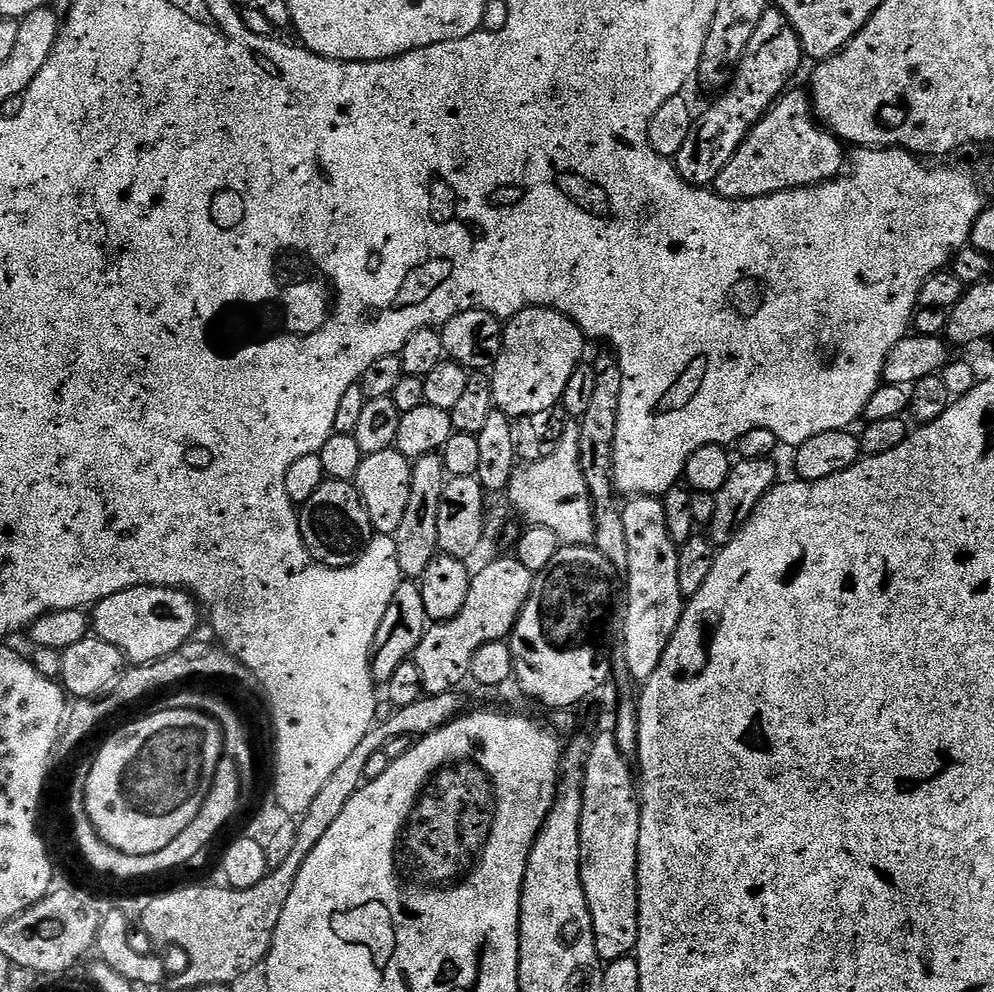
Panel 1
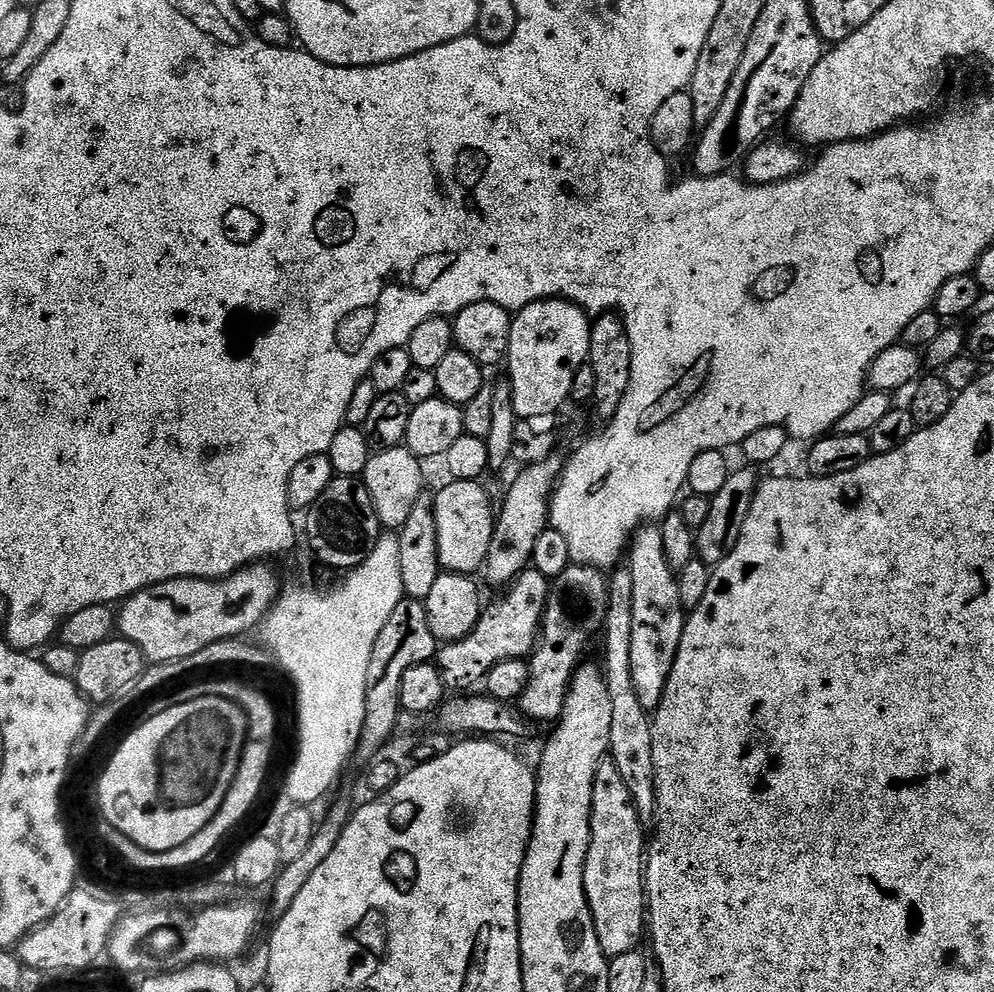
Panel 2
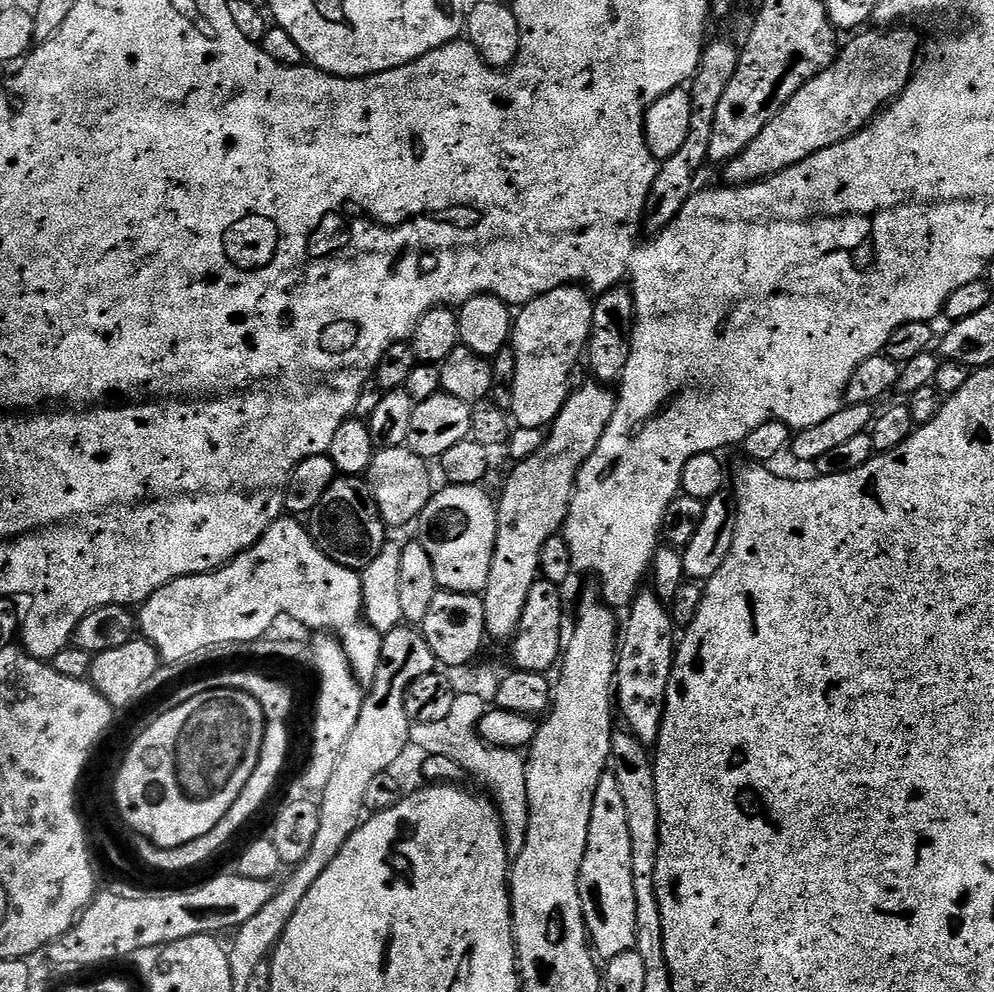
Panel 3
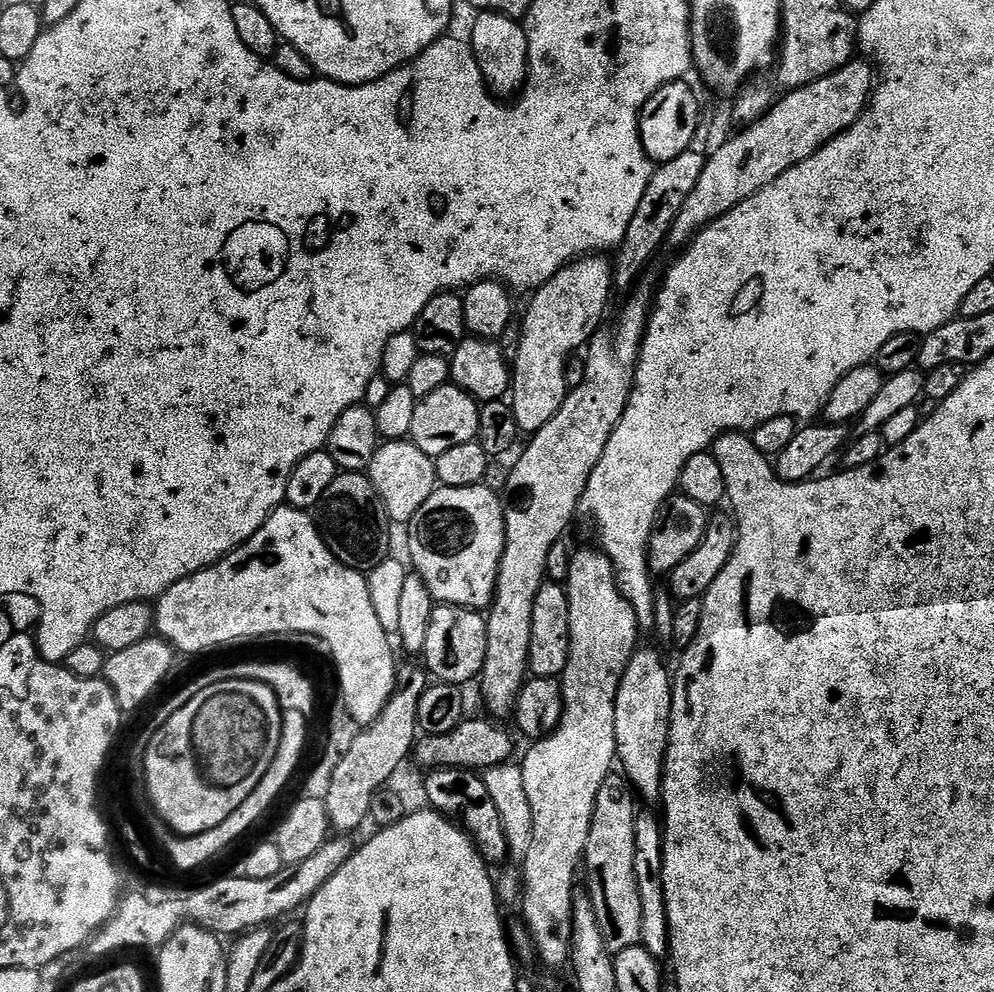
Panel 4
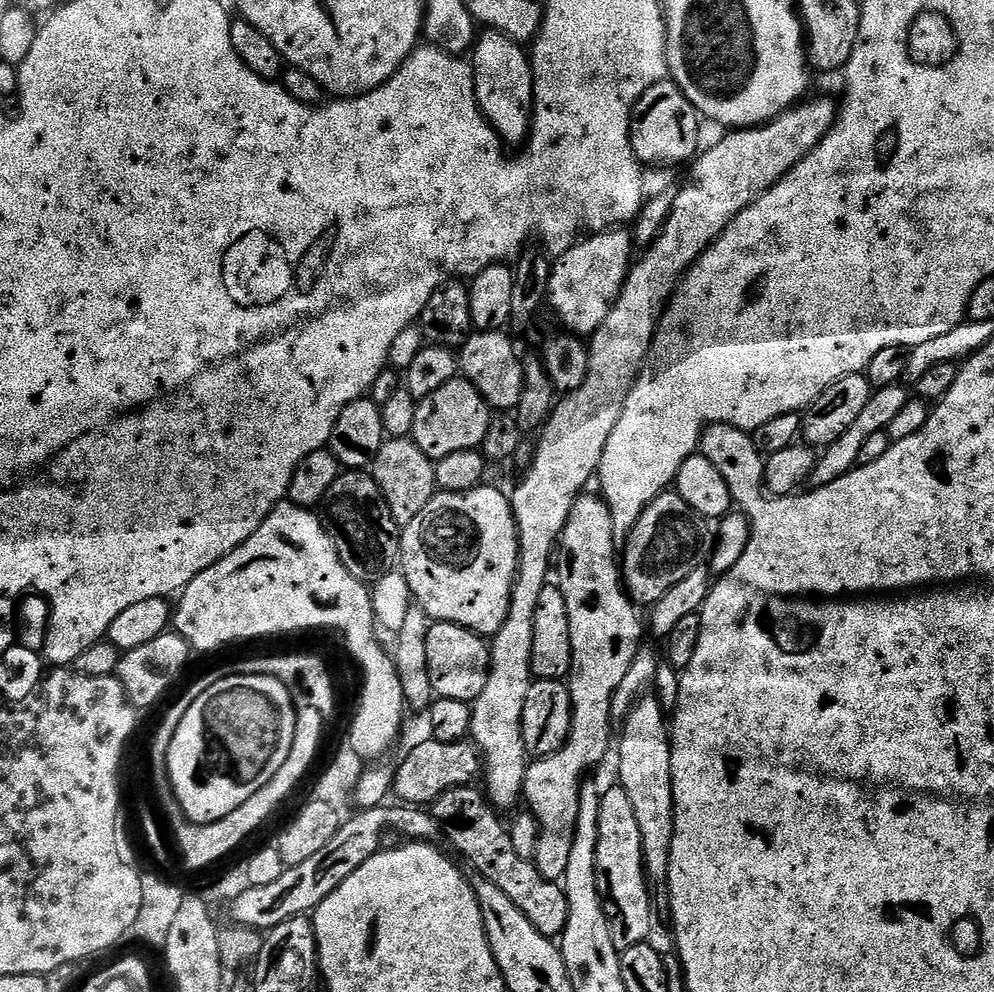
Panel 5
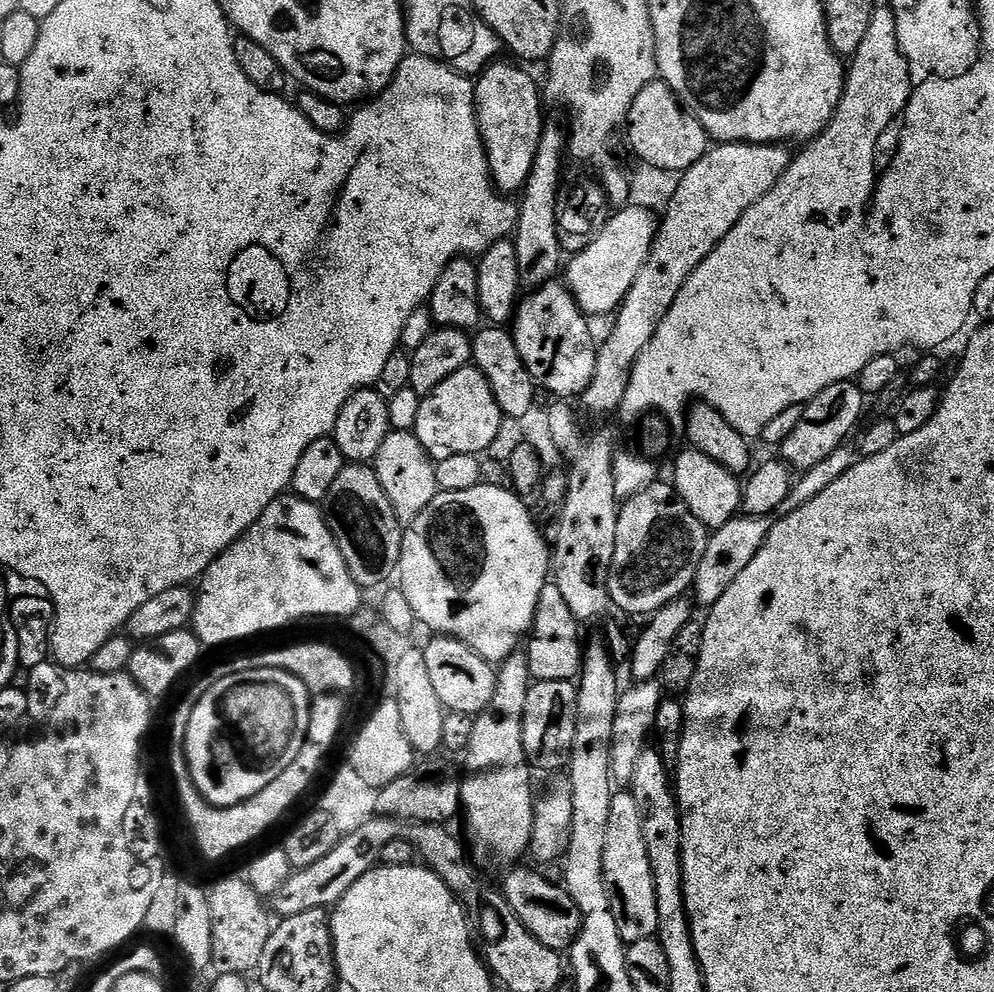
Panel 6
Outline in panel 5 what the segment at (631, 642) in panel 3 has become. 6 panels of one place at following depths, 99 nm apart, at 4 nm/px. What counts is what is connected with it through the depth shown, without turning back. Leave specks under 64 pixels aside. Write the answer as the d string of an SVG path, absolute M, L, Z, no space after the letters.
M648 694L636 701L636 707L633 708L632 713L628 719L623 721L621 730L618 732L618 744L620 740L620 780L618 786L622 790L626 790L626 794L630 798L630 802L634 806L634 815L638 822L638 831L642 834L642 850L644 851L644 867L645 871L651 876L653 881L660 880L660 882L668 879L668 855L670 854L670 846L674 842L674 786L672 785L672 741L670 739L670 724L666 719L664 708L656 701L655 695Z

